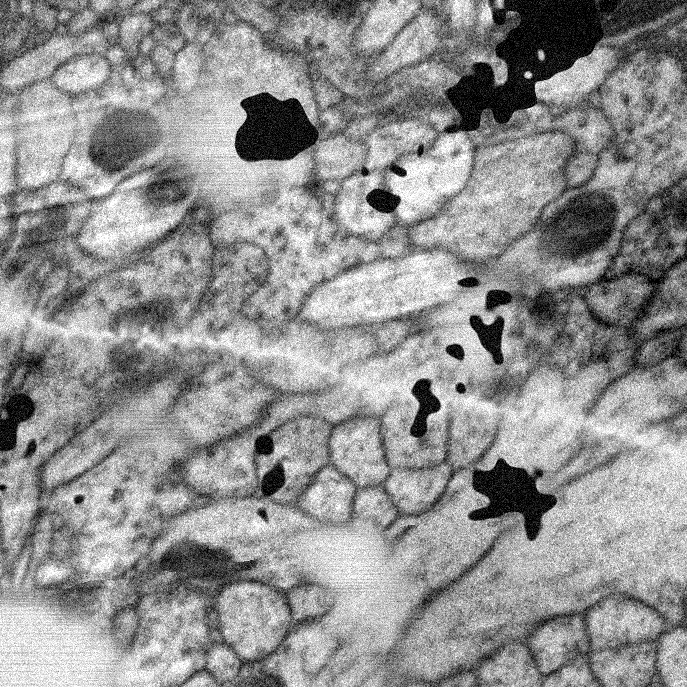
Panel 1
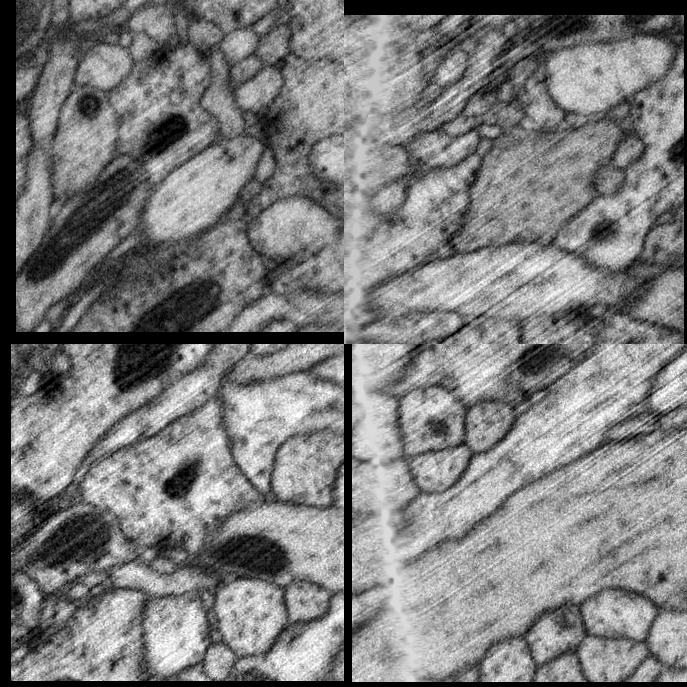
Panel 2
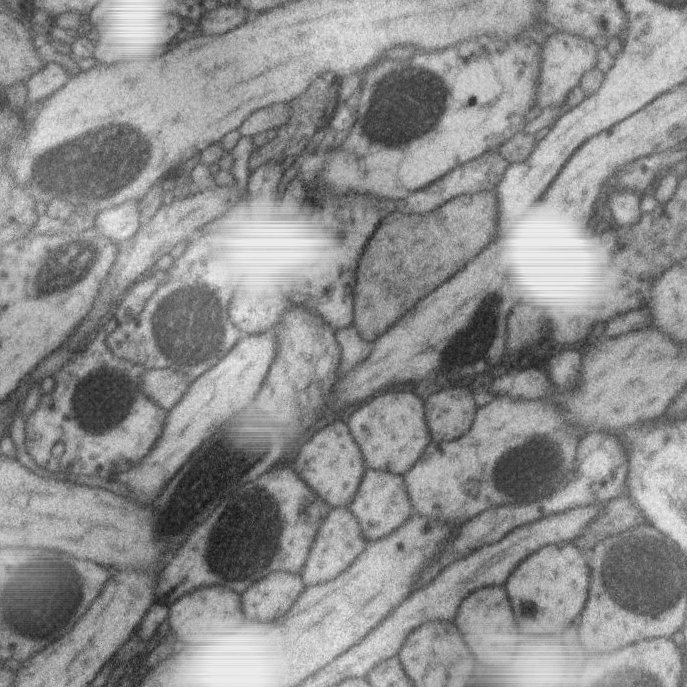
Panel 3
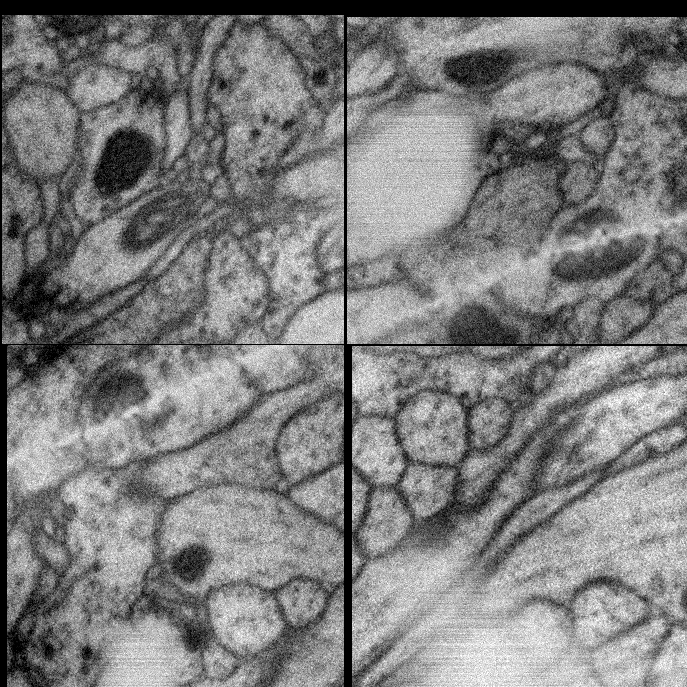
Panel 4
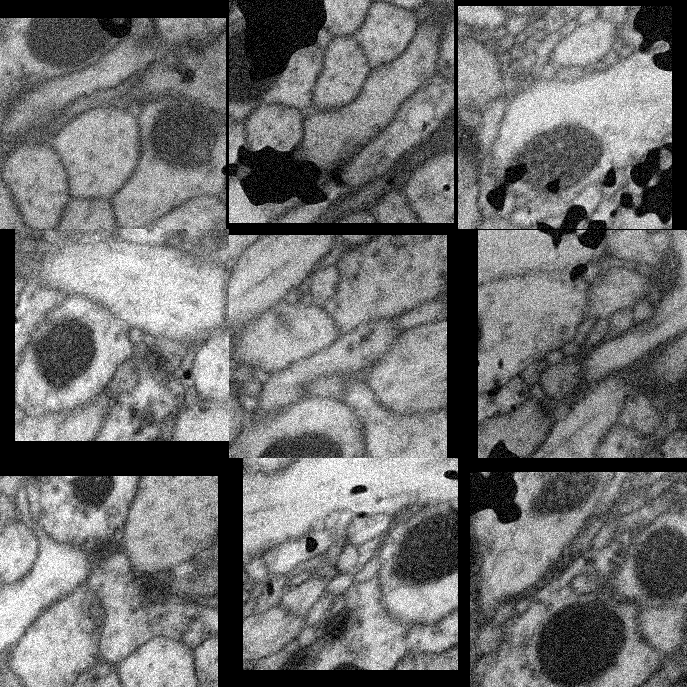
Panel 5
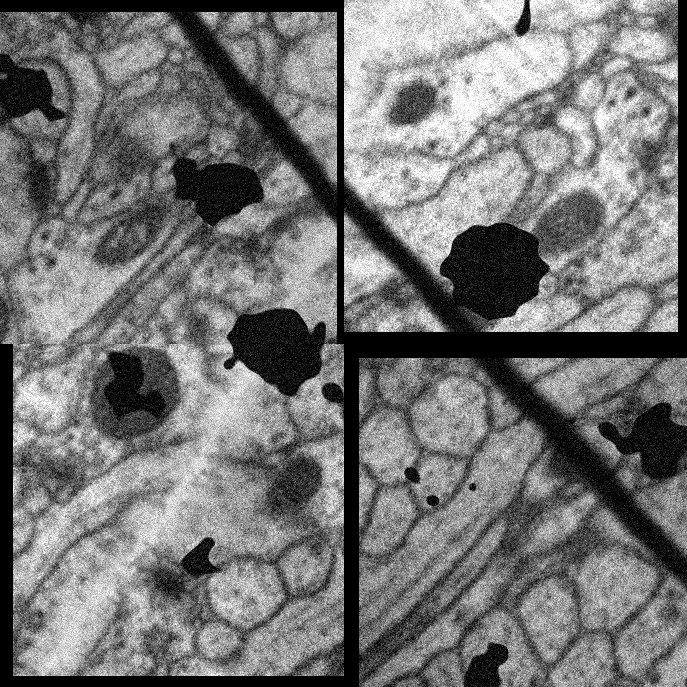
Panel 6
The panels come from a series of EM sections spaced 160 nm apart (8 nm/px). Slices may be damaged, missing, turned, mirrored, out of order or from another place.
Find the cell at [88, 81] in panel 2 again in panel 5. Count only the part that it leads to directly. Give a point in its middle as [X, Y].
[588, 43]

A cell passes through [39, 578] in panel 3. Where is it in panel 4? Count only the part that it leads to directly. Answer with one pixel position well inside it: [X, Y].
[86, 622]

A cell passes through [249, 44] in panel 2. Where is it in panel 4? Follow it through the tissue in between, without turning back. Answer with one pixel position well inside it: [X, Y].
[179, 129]

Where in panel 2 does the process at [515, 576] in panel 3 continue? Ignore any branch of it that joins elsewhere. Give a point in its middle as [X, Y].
[612, 614]

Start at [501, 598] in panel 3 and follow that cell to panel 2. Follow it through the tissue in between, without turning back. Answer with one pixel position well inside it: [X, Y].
[560, 632]

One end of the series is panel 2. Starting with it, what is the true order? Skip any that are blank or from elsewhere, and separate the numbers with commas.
2, 1, 4, 6, 5, 3

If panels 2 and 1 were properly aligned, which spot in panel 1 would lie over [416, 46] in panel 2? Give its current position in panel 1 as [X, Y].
[401, 40]

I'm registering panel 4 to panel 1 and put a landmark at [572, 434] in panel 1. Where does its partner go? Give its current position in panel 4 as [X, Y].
[595, 433]

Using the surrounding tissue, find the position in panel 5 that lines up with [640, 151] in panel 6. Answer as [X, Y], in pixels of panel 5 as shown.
[675, 393]

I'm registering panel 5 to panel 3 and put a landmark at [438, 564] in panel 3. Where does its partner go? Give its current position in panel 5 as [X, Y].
[434, 99]

